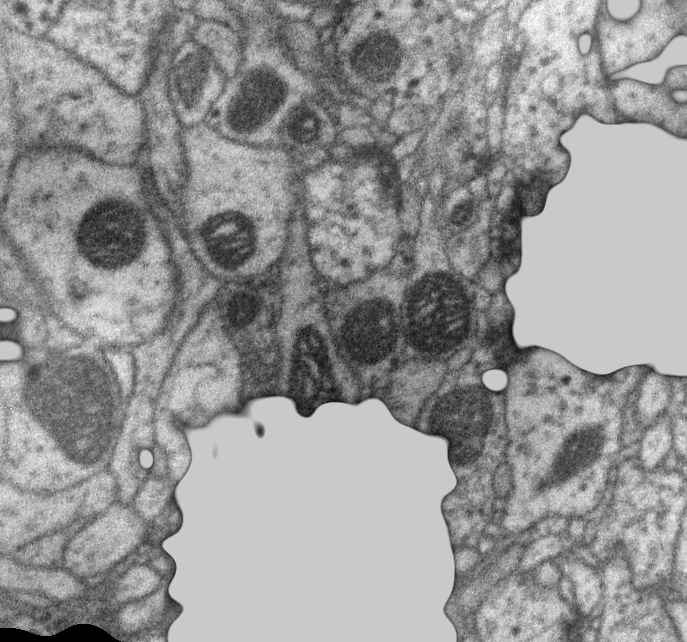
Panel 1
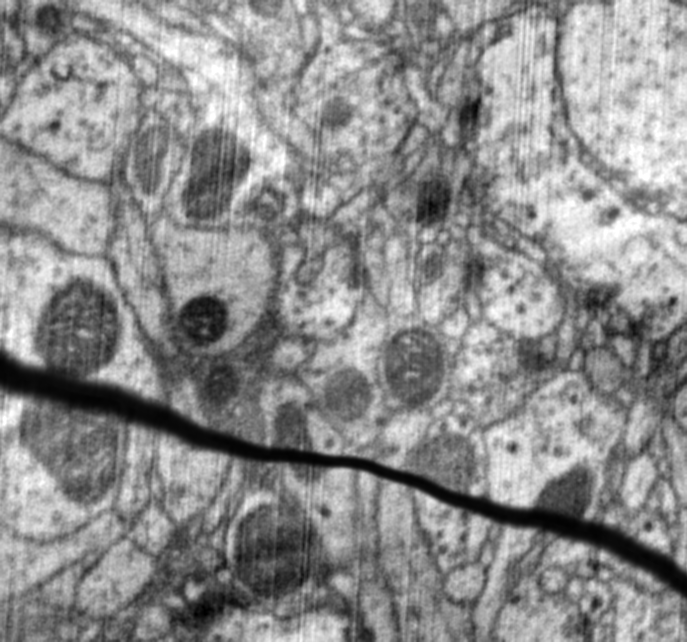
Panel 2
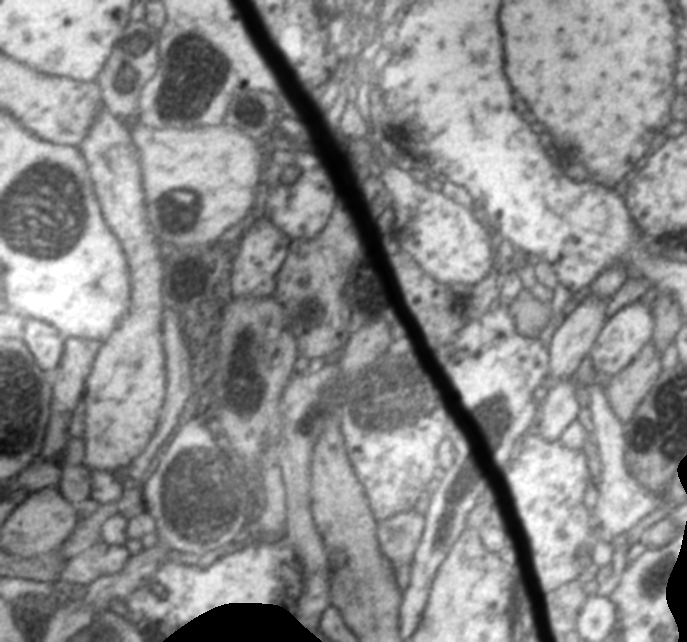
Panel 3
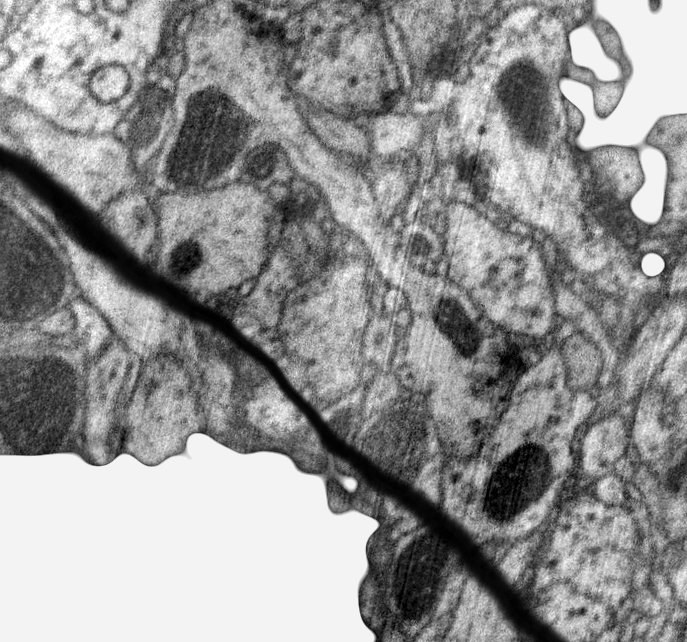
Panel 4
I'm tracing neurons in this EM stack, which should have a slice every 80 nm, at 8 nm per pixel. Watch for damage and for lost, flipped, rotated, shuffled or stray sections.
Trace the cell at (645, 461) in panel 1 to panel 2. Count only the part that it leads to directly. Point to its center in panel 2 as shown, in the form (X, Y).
(641, 475)

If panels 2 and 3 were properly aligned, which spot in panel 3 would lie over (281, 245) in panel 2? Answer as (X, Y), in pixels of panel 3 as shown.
(259, 147)

